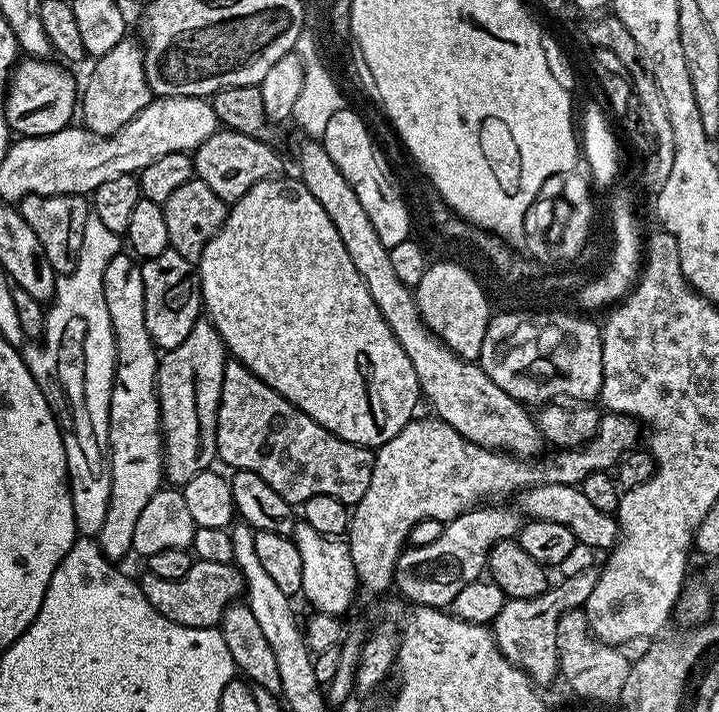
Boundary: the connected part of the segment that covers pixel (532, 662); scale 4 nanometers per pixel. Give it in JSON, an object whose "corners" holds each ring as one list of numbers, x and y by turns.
{"corners":[[585,566,577,572,565,575,565,580,557,588,556,585,549,587,547,592,538,597,505,599,498,618,490,625,492,636,506,659,527,674,533,684,543,686,552,679,557,679,560,670,558,622,564,612,587,605,594,586,598,586,600,573,599,567]]}

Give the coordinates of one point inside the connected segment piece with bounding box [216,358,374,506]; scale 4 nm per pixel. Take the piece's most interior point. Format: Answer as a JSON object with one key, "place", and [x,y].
{"place":[258,431]}

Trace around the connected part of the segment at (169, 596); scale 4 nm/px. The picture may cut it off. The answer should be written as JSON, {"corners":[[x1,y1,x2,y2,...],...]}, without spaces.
{"corners":[[196,560,189,572,178,582,166,582,157,576,141,575,138,583,142,594,146,594,146,602,158,610,170,622,178,622,191,628,215,628,229,604,239,601,244,596,244,579,235,564,222,562,202,562]]}

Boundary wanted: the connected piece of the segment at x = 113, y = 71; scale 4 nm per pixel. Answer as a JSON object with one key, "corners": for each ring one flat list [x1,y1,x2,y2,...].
{"corners":[[131,38,120,40,118,46,114,46,114,50,110,50,105,56,99,57,93,63,96,65,93,66,88,81,85,84,83,81,82,95,78,100,78,112,81,117,84,115,83,127,93,136,112,136,118,130,122,130,122,126,126,126,126,122,135,118,154,99,144,73,144,49,135,39,133,40]]}

